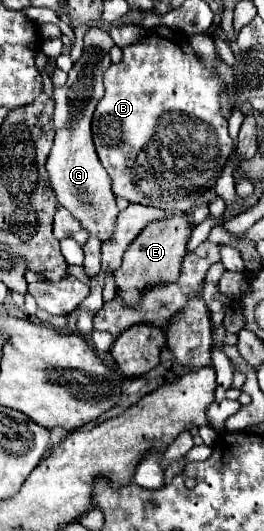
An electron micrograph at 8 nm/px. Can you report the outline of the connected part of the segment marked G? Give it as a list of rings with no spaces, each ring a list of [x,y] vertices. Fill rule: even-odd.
[[[90,28],[84,36],[84,54],[68,72],[68,82],[60,88],[54,88],[56,138],[46,162],[46,170],[50,174],[50,188],[56,194],[58,206],[70,210],[70,214],[82,224],[82,228],[100,238],[102,242],[112,238],[114,222],[120,210],[116,206],[116,196],[112,192],[112,180],[96,156],[90,124],[96,104],[104,94],[102,76],[106,66],[112,64],[108,56],[112,46],[114,42],[108,36],[108,32],[100,28]]]

